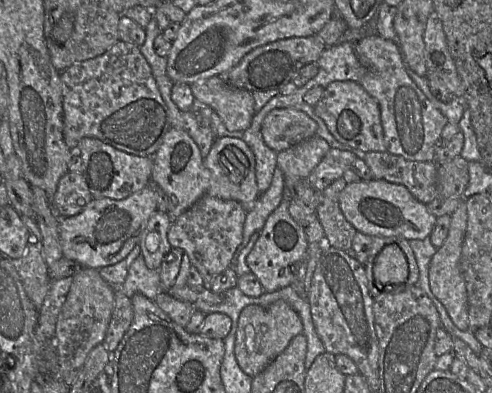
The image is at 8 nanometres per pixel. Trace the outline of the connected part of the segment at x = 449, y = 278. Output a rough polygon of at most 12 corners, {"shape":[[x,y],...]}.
{"shape":[[467,207],[451,214],[429,267],[430,289],[453,324],[469,330],[460,262]]}

